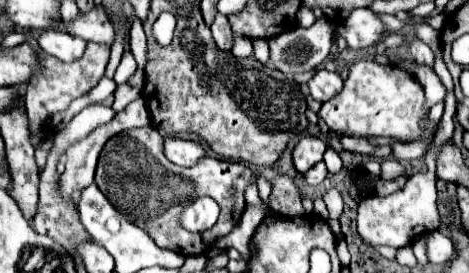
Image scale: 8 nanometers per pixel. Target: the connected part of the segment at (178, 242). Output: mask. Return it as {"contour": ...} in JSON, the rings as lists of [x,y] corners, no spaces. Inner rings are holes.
{"contour":[[[152,126],[152,130],[150,128],[138,128],[138,130],[128,130],[128,132],[120,132],[120,134],[112,136],[106,142],[106,146],[102,148],[100,158],[98,158],[98,166],[96,166],[96,186],[110,200],[110,204],[118,212],[122,212],[126,220],[130,220],[138,228],[146,230],[146,234],[160,248],[174,250],[174,252],[178,252],[182,256],[206,254],[220,236],[226,236],[240,222],[240,216],[242,216],[242,212],[246,208],[244,192],[246,192],[248,184],[250,184],[250,178],[252,178],[252,170],[248,166],[216,160],[216,158],[210,158],[210,156],[198,160],[198,164],[192,166],[192,168],[182,168],[182,166],[172,164],[170,160],[166,160],[164,152],[162,152],[162,136],[158,134],[158,130],[154,126]],[[202,196],[210,196],[210,198],[214,198],[218,202],[218,206],[220,206],[218,222],[210,230],[204,230],[204,232],[184,230],[180,226],[182,210],[188,204],[192,204],[196,198],[202,198]]]}

